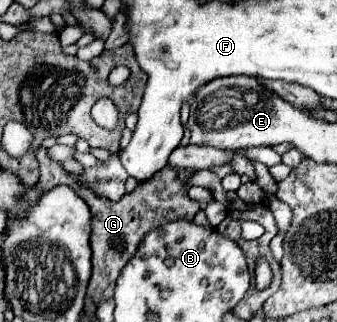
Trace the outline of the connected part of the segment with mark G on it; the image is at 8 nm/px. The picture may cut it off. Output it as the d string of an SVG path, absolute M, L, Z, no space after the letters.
M45 148L37 150L37 160L39 160L39 168L41 168L41 178L39 178L37 186L31 189L31 192L27 192L22 203L23 209L27 208L26 202L31 204L36 202L43 192L47 192L47 190L51 190L53 186L59 186L59 184L71 186L91 208L91 214L93 214L93 232L91 232L93 274L91 274L91 282L89 282L89 288L87 288L87 296L95 304L113 296L117 276L125 268L125 264L131 260L131 256L135 256L135 252L139 248L139 242L143 240L143 234L147 234L155 228L161 228L163 224L169 224L171 220L193 220L193 216L201 210L201 204L187 196L187 190L189 190L187 180L195 174L195 170L191 170L191 168L165 166L151 180L139 184L131 194L125 194L119 202L111 202L111 200L107 200L103 196L97 196L91 190L75 184L71 180L69 172L65 172L59 162L53 162L47 156Z

